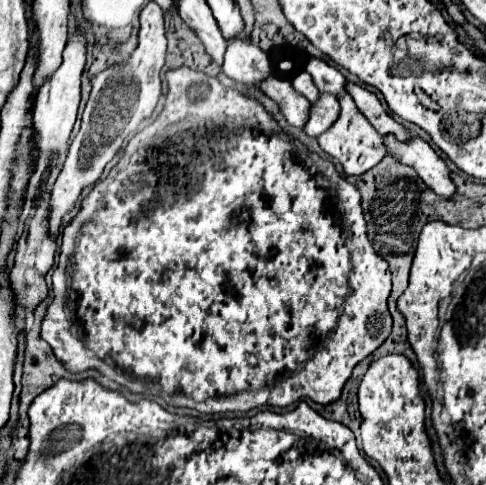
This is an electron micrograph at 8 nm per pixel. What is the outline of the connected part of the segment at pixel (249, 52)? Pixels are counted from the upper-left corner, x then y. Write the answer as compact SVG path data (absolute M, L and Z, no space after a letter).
M248 40L228 42L222 70L234 82L250 88L260 88L260 84L272 76L268 56Z

